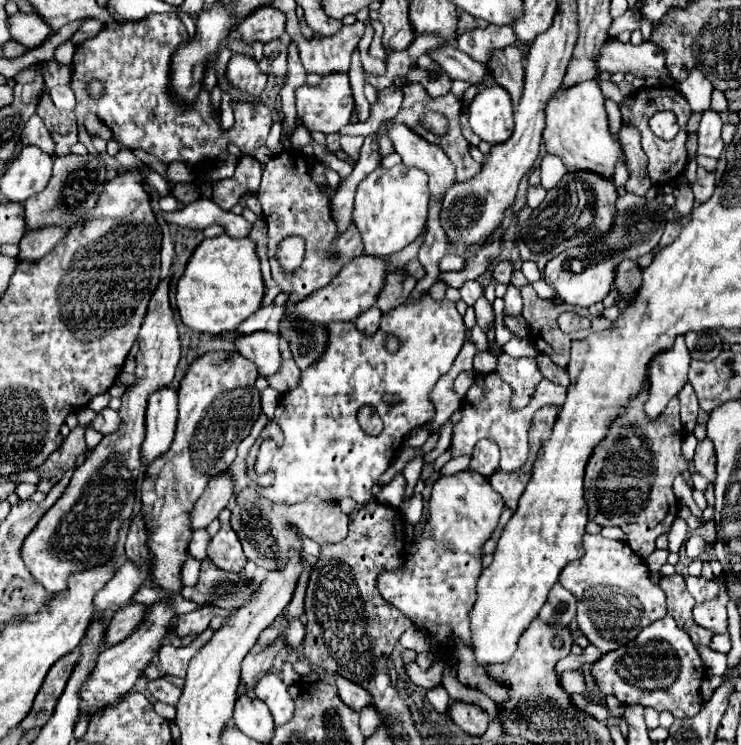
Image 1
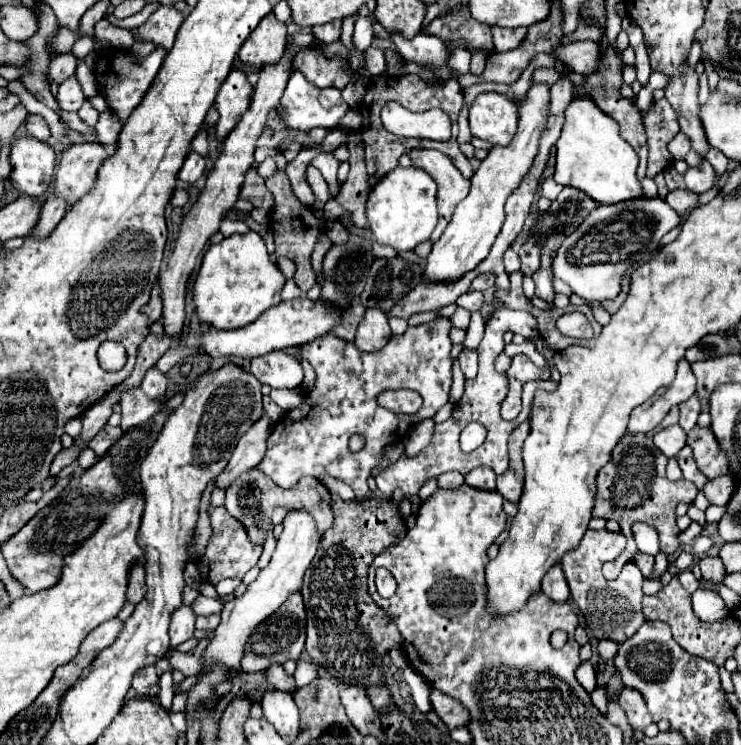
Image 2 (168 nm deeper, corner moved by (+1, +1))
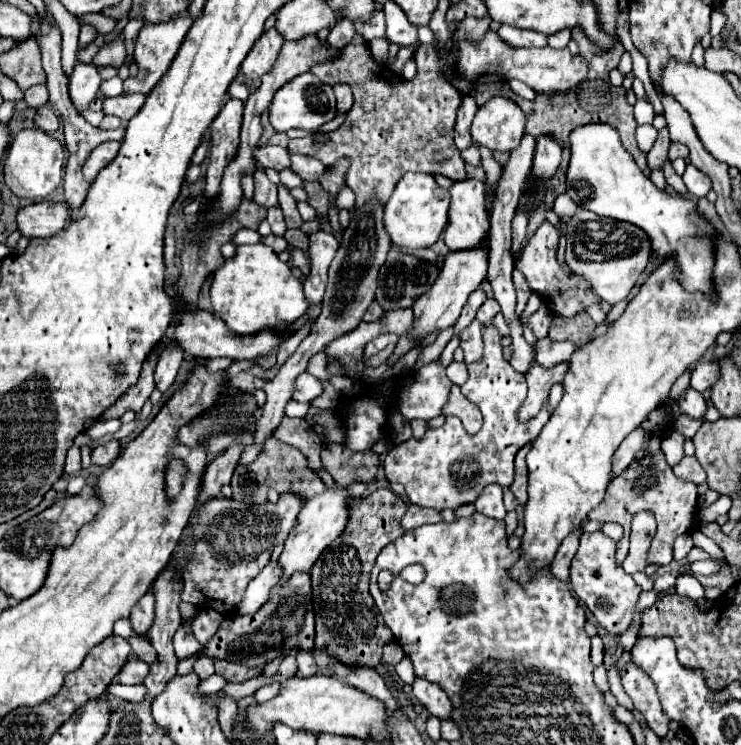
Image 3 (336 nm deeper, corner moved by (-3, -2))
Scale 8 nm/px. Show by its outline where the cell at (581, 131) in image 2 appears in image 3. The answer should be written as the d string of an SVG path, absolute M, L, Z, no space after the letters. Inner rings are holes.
M586 124L578 126L570 132L570 164L566 172L566 194L582 208L596 212L598 216L616 218L624 222L632 222L646 230L652 240L652 250L660 254L660 258L666 258L670 254L678 256L678 270L676 278L682 282L682 286L690 292L708 292L712 294L712 262L714 262L714 248L710 236L714 234L714 228L698 214L696 200L694 198L680 198L670 196L662 190L658 190L650 178L644 176L644 172L636 166L632 154L622 146L618 130L614 130L608 124Z

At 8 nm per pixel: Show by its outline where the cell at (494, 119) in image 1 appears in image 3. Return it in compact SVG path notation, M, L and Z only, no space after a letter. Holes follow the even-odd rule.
M490 98L478 108L472 122L472 140L490 150L510 152L524 136L524 114L512 100Z

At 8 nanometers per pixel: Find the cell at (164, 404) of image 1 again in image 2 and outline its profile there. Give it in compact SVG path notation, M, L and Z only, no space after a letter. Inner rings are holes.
M152 367L148 373L146 373L146 377L144 377L144 381L142 381L142 391L150 397L150 399L156 399L158 395L164 395L166 393L166 385L168 385L168 379L166 379L166 375L158 369L158 367Z

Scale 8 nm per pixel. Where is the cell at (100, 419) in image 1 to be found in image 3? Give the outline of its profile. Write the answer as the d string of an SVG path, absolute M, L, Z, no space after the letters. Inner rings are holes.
M108 440L92 450L92 464L96 466L108 466L116 456L120 454L120 442Z

